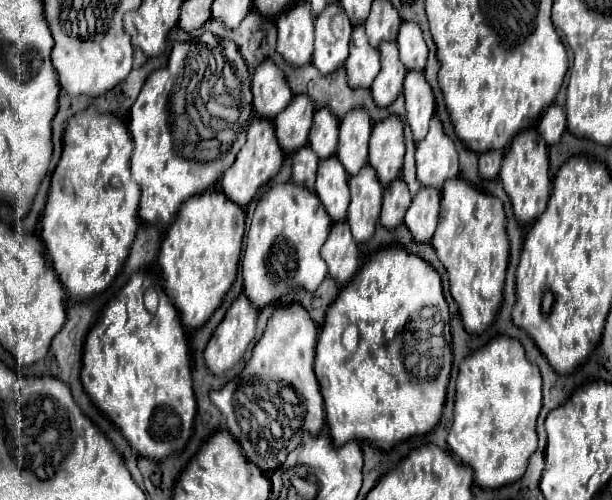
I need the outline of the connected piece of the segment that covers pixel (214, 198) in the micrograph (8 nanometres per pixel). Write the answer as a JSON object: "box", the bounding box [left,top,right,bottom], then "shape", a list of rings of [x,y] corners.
{"box":[159,188,243,326],"shape":[[[209,188],[199,196],[191,196],[191,200],[179,208],[179,216],[161,244],[159,266],[165,290],[179,308],[183,326],[205,326],[211,314],[221,306],[237,276],[243,232],[243,208],[231,202],[221,190]]]}

